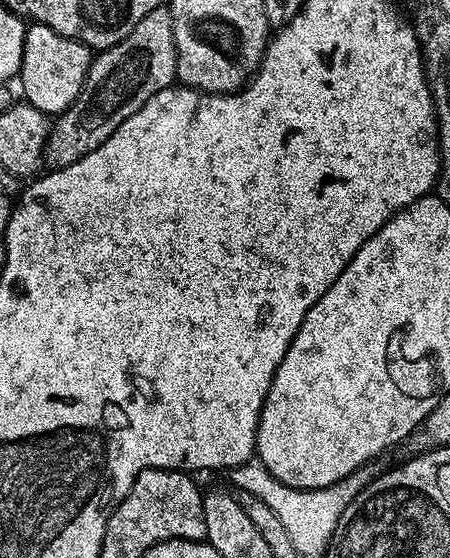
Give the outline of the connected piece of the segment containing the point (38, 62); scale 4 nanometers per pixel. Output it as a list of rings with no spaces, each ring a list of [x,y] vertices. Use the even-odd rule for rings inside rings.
[[[32,23],[27,28],[25,34],[25,42],[23,43],[23,57],[21,58],[21,66],[17,77],[17,84],[23,87],[22,99],[28,104],[32,104],[37,110],[46,112],[48,117],[58,117],[77,98],[77,94],[81,94],[83,83],[87,80],[87,71],[91,69],[91,61],[93,59],[92,49],[87,48],[81,42],[65,38],[61,34],[57,34],[57,30],[53,30],[44,24]]]

